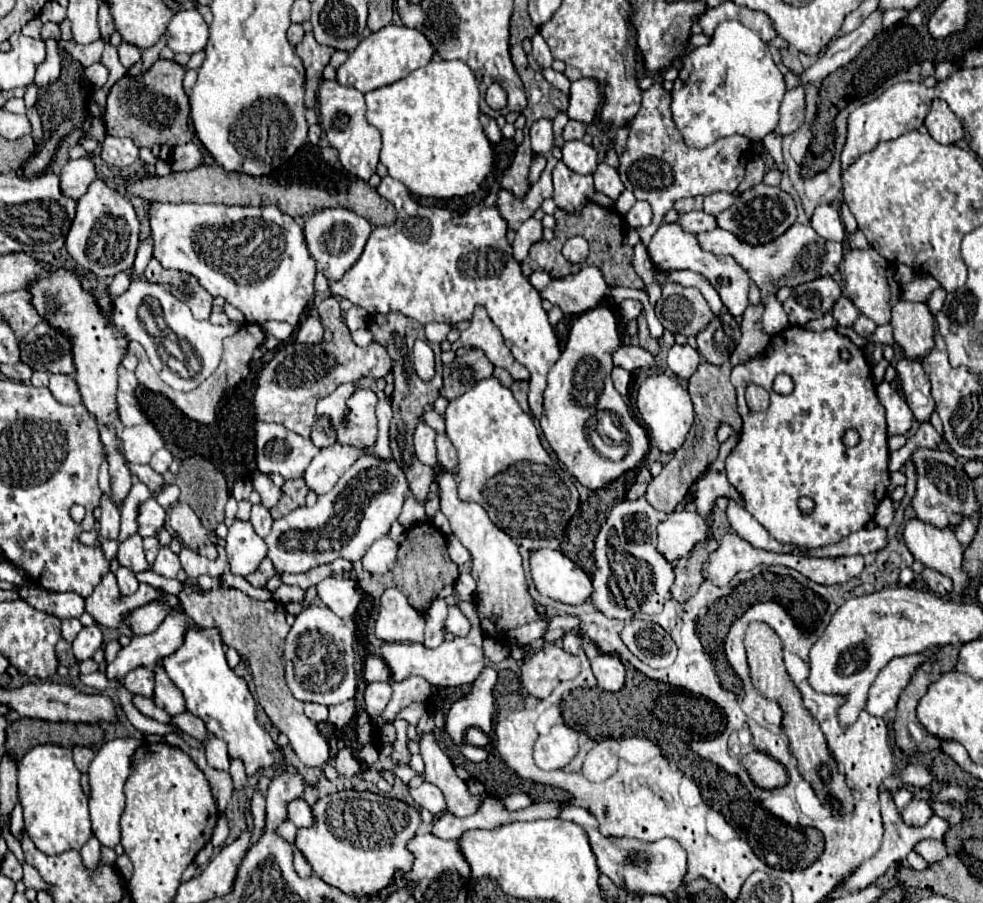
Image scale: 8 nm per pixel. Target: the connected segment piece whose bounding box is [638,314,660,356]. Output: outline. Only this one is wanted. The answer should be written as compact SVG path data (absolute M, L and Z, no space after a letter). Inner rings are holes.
M644 314L638 318L638 338L640 338L640 346L642 346L644 350L648 350L648 352L650 352L650 354L654 354L654 356L658 354L658 350L660 350L658 340L650 336L650 332L648 332L648 324L646 324Z

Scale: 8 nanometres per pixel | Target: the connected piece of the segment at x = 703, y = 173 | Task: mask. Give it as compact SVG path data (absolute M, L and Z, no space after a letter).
M652 84L642 94L642 106L630 124L630 136L624 152L620 154L618 174L628 190L634 192L636 200L646 200L652 206L654 220L646 228L638 228L638 236L647 247L652 234L664 222L668 210L674 202L688 196L708 196L712 192L734 192L744 178L744 168L752 158L752 142L746 136L734 134L716 140L704 150L694 150L682 142L672 114L670 114L670 94L662 84Z

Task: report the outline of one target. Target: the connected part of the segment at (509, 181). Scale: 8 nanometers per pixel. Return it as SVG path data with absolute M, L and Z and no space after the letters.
M514 158L512 166L502 176L502 182L500 182L502 188L512 192L516 198L524 198L530 188L528 172L530 172L530 158Z

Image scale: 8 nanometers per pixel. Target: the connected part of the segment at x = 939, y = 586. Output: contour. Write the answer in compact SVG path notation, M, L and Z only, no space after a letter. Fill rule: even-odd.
M924 568L924 570L922 570L922 578L924 578L924 582L930 586L930 590L934 590L934 592L940 594L940 596L948 596L948 594L952 592L952 582L950 582L950 578L946 578L944 574L938 574L938 570Z

